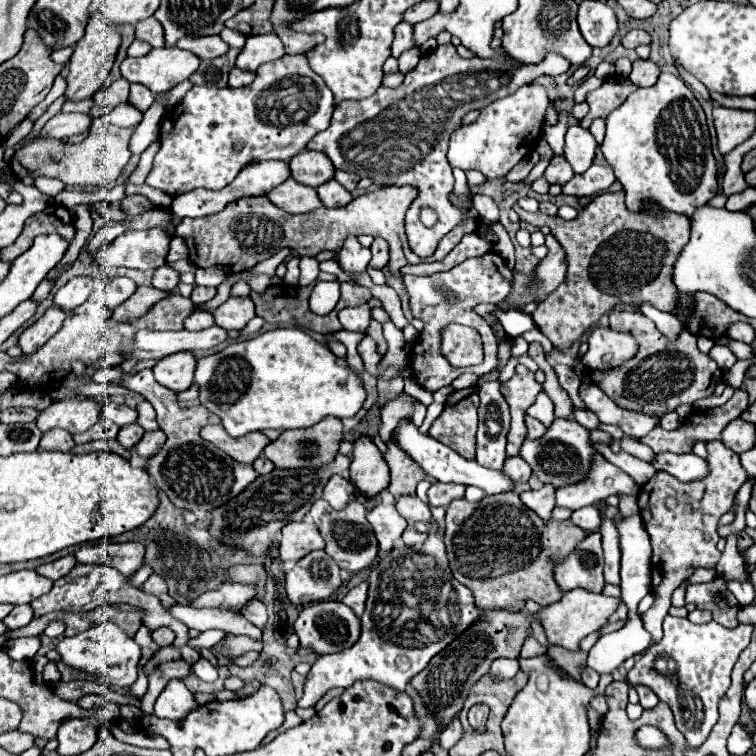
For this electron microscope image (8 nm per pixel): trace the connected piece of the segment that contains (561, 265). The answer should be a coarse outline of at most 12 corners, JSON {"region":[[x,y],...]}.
{"region":[[546,236],[548,254],[534,268],[528,294],[542,302],[566,282],[562,246]]}

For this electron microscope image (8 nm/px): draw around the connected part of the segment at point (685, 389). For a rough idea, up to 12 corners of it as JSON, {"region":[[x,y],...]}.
{"region":[[640,310],[610,328],[638,352],[590,380],[620,408],[662,418],[714,394],[720,368]]}

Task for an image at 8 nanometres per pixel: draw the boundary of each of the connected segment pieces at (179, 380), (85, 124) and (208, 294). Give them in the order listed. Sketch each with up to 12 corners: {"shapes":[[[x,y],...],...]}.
{"shapes":[[[176,352],[152,370],[162,386],[184,392],[192,386],[196,358]],[[58,112],[42,128],[40,136],[66,140],[86,134],[90,114]],[[196,286],[190,300],[194,304],[212,300],[216,288]]]}

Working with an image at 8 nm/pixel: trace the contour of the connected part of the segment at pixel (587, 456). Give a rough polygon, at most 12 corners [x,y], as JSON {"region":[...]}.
{"region":[[556,418],[520,456],[554,488],[588,478],[596,448],[576,420]]}

